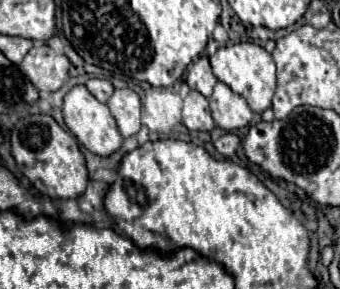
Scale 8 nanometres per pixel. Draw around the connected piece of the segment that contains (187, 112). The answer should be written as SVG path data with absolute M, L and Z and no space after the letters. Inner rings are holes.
M189 91L185 97L181 121L189 131L211 131L215 127L209 113L209 101L199 91Z

